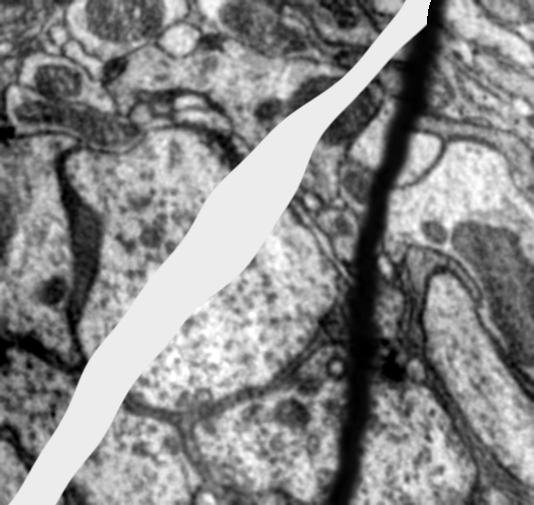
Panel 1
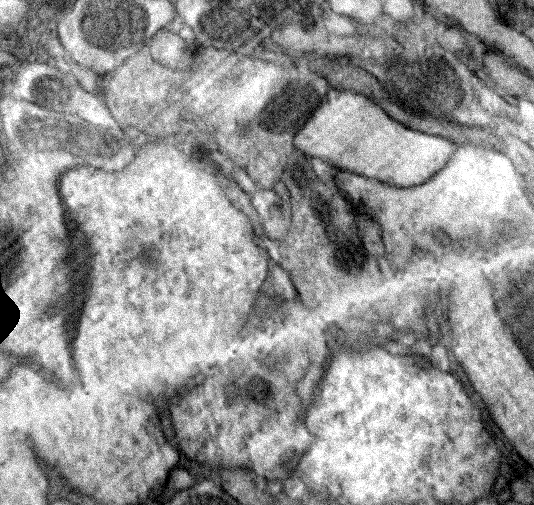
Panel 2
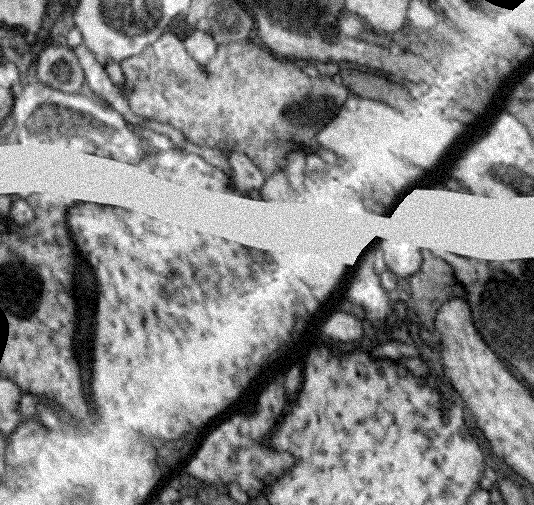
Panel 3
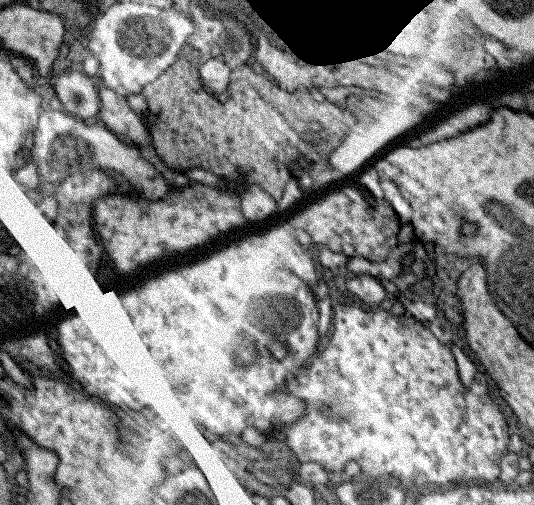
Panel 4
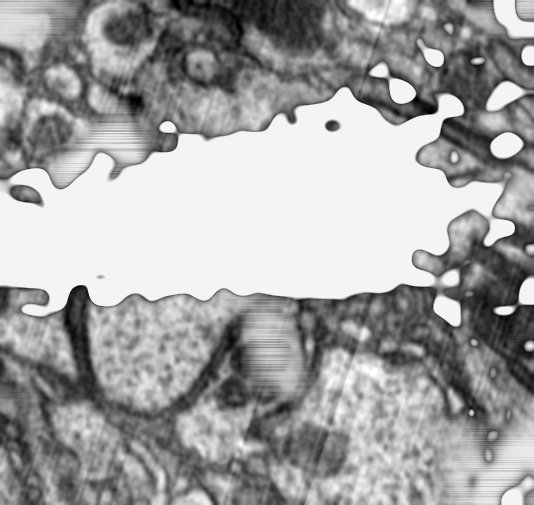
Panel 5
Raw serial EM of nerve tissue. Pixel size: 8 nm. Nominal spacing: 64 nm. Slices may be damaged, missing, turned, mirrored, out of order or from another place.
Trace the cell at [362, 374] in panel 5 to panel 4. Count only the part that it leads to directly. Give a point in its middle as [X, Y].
[391, 394]

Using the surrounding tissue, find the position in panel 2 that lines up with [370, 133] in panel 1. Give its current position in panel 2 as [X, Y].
[313, 122]

